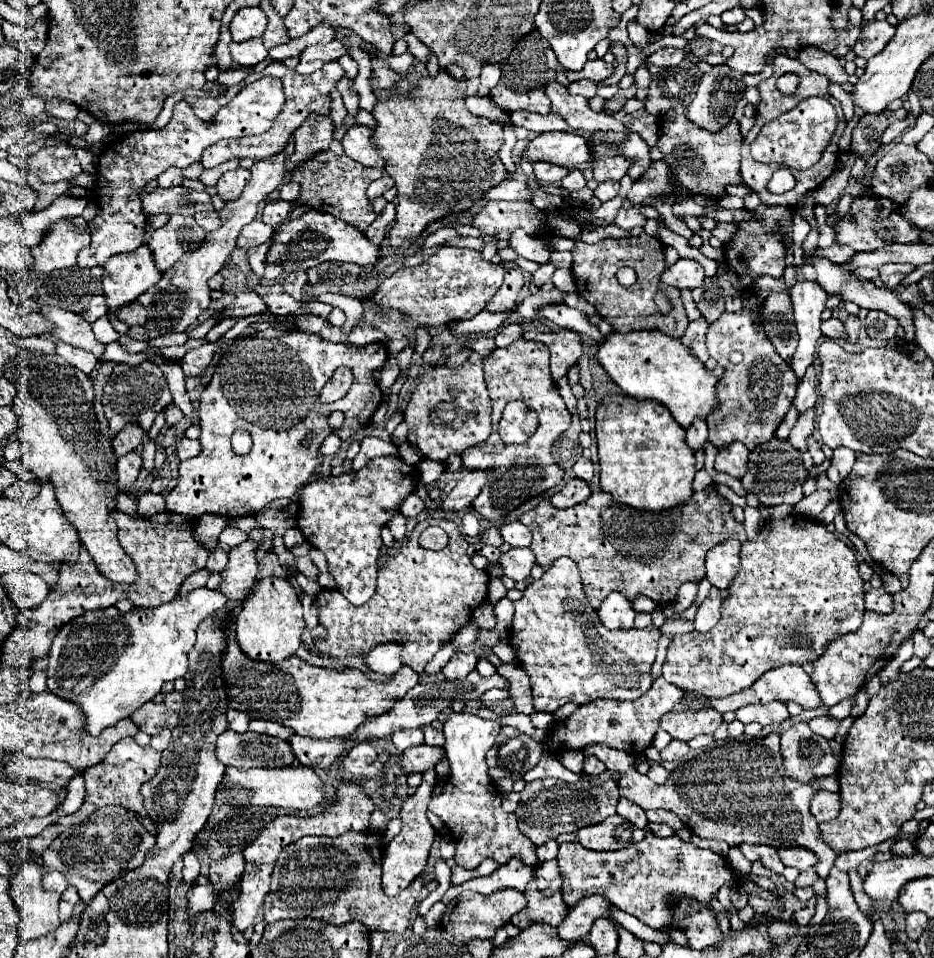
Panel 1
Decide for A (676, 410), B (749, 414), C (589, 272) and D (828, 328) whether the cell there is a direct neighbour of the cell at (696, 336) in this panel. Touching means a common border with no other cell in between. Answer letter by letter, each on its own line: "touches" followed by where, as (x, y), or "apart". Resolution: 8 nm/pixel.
A: touches (691, 352)
B: touches (705, 341)
C: touches (685, 330)
D: apart

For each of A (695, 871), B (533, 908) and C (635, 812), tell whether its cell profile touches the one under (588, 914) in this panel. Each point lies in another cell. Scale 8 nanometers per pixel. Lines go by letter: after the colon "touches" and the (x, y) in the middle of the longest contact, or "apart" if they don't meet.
A: touches (589, 896)
B: touches (563, 918)
C: apart

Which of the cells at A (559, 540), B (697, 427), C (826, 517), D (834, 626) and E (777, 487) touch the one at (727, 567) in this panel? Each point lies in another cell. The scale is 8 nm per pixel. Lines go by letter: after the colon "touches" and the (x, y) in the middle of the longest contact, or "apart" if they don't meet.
A: touches (714, 546)
B: apart
C: apart
D: touches (739, 564)
E: apart

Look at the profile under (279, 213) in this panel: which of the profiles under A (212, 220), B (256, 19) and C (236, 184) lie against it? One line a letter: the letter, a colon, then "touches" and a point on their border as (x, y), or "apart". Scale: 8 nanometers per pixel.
A: apart
B: apart
C: apart

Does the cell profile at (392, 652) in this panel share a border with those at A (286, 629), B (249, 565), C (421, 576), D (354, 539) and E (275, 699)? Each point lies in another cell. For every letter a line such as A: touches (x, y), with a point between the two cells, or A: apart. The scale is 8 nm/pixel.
A: apart
B: apart
C: touches (387, 642)
D: apart
E: touches (397, 672)

